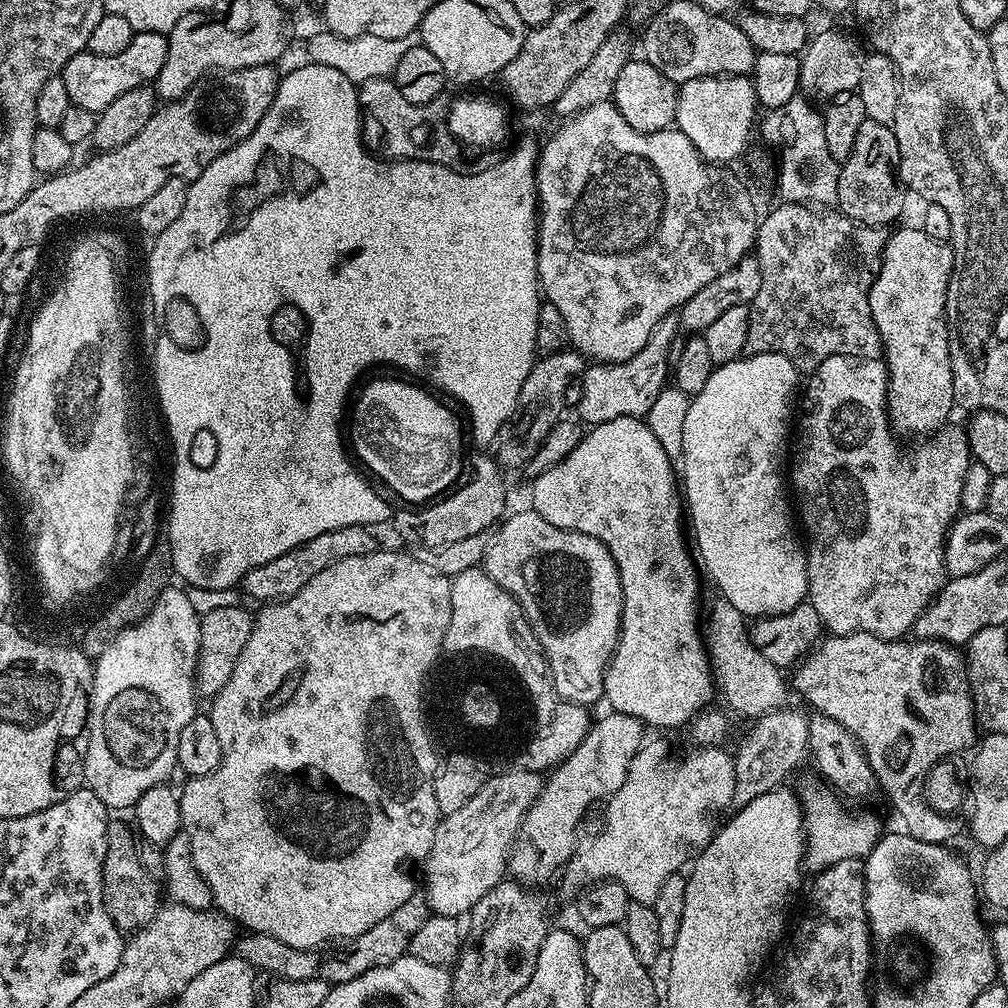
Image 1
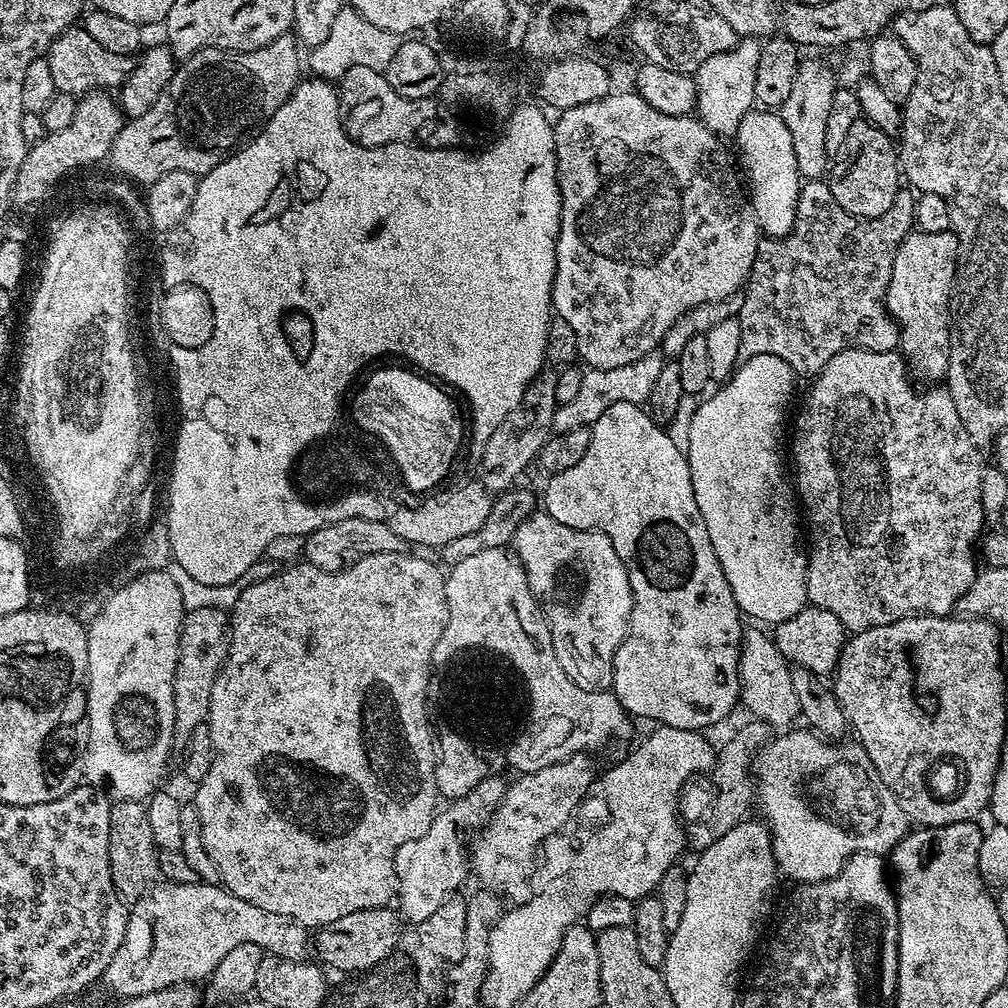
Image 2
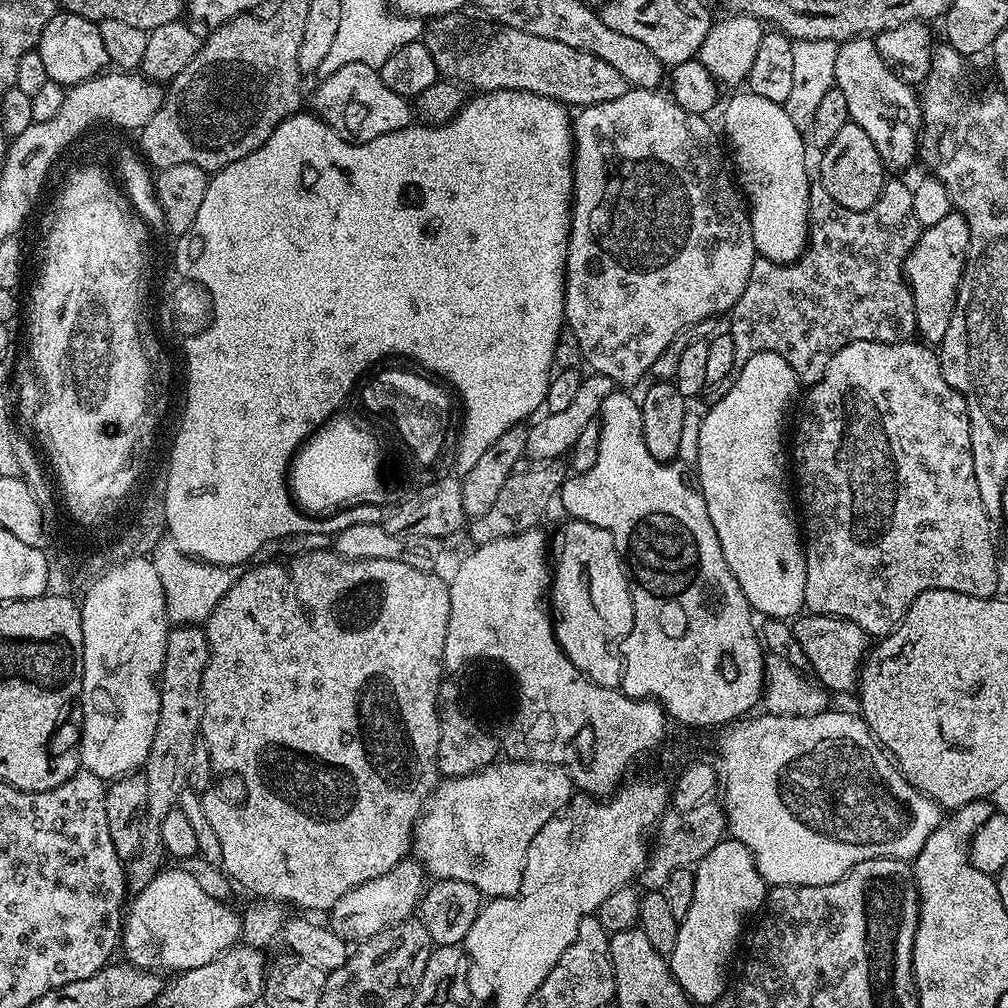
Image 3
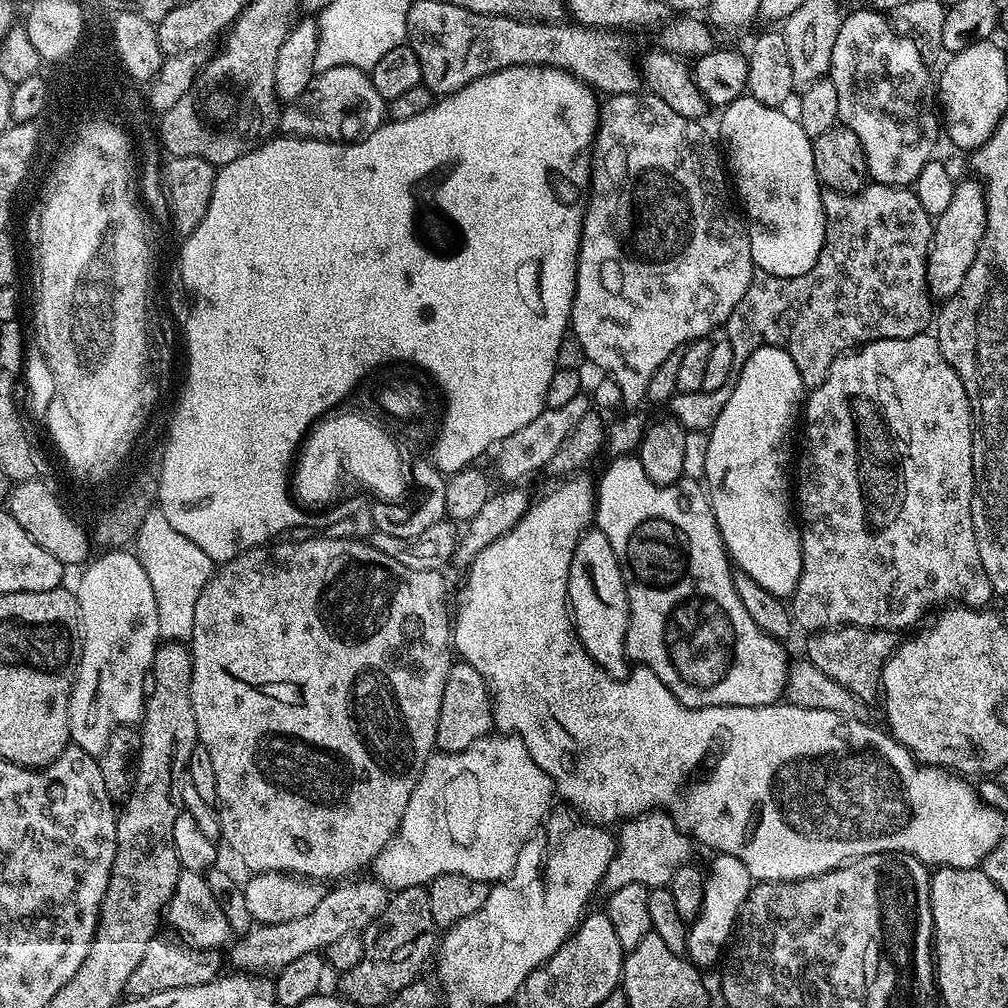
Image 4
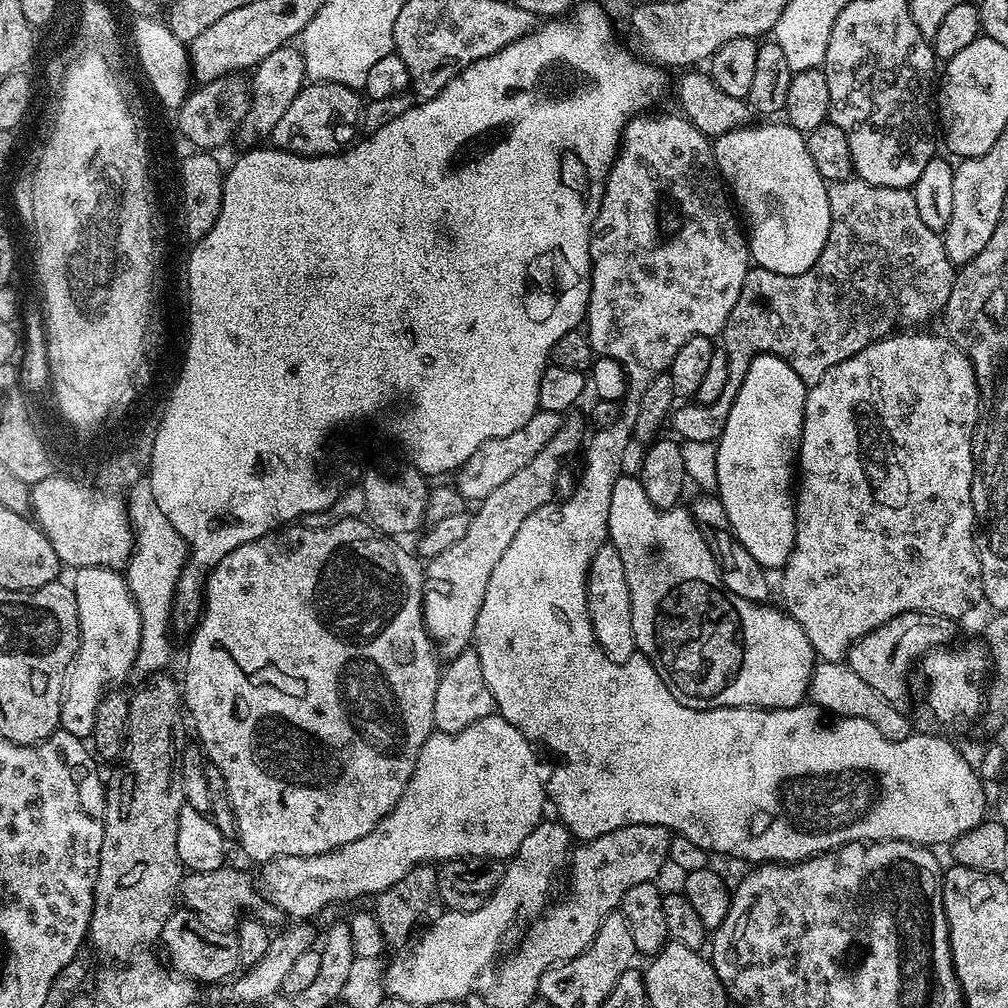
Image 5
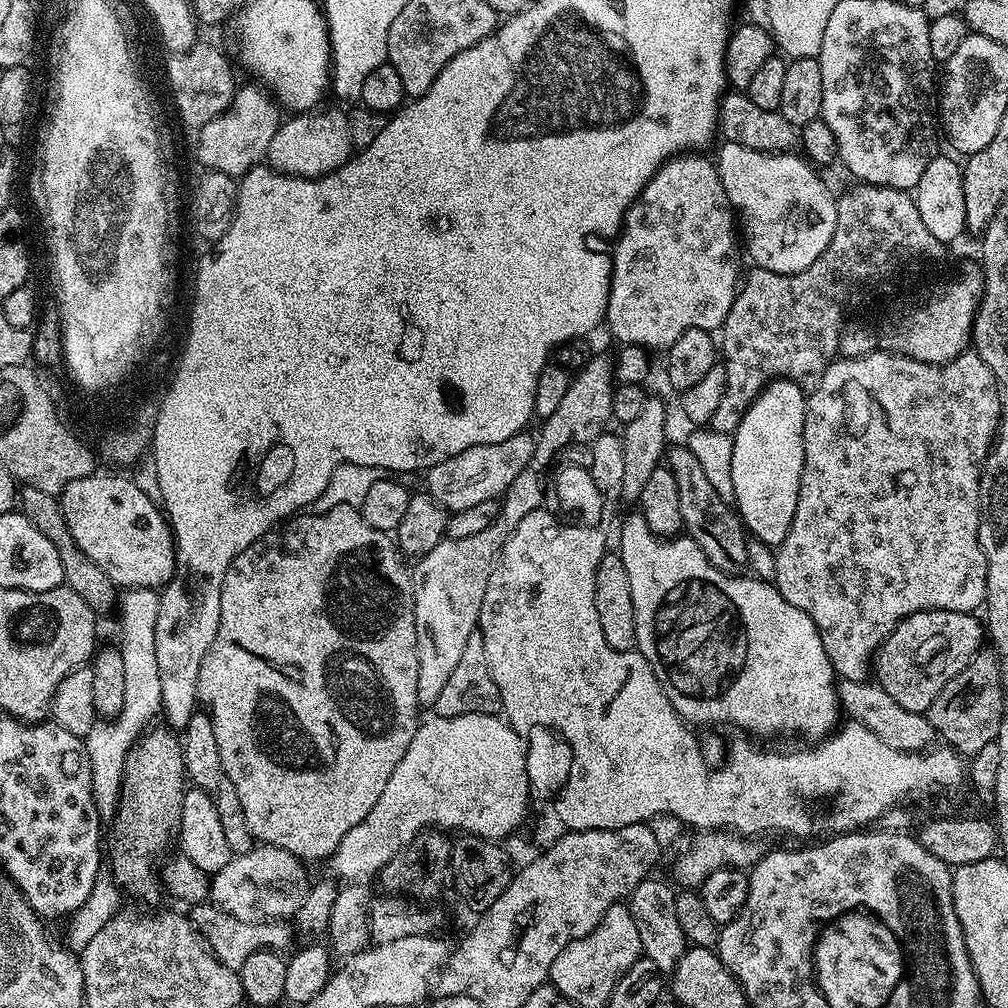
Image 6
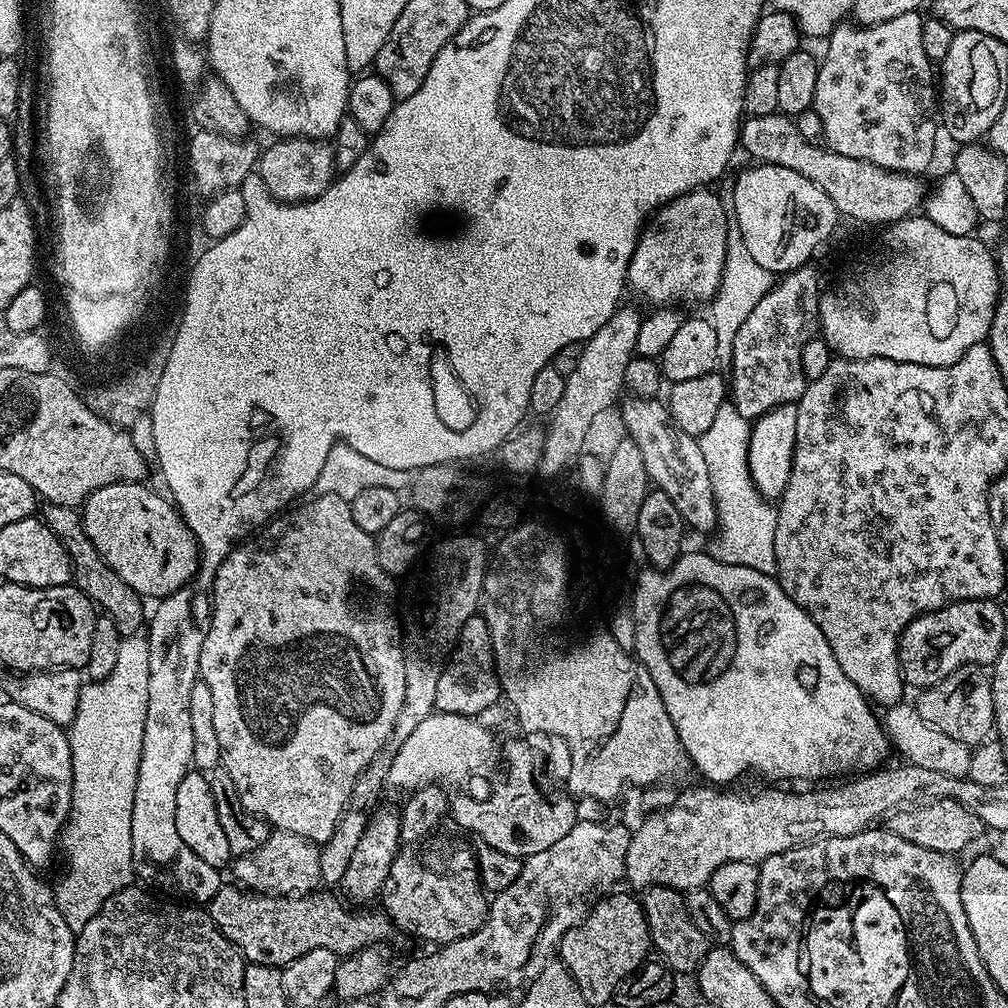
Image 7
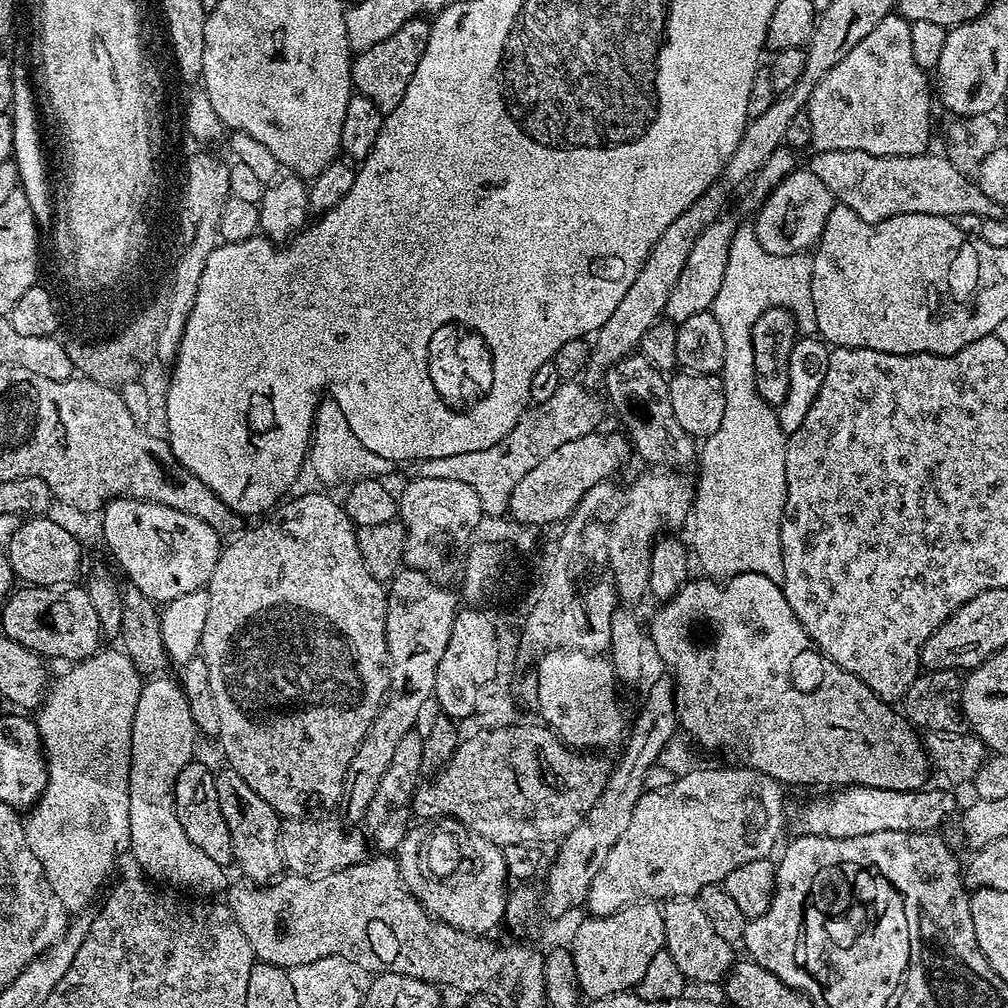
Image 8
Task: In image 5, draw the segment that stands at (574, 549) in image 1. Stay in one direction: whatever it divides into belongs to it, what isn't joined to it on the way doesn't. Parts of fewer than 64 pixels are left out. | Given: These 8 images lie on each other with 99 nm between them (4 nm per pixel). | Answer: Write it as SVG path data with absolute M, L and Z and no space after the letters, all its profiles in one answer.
M610 542L603 544L590 562L588 609L590 622L594 626L594 638L598 638L602 650L610 659L621 664L631 656L637 655L638 649L632 625L630 586L626 586L626 566L622 566L622 558L618 558L618 550L614 550Z

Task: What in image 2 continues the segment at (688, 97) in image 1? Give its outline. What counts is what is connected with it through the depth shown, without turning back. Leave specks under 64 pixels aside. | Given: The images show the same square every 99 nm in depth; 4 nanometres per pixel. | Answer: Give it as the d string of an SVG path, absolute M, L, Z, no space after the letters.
M744 38L730 50L722 54L713 54L702 62L694 74L696 81L696 112L699 119L710 131L721 137L731 137L738 130L738 122L756 104L754 94L754 74L758 70L758 54L761 41L756 38Z

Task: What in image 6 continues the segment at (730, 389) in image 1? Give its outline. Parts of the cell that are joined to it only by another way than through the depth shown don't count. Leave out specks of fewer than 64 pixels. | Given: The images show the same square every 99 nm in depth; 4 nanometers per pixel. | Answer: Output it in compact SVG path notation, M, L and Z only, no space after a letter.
M771 380L746 410L742 422L731 433L732 453L730 454L731 499L741 523L759 543L778 546L786 538L794 522L794 510L798 510L798 490L802 482L804 465L804 423L806 422L806 393L789 380Z

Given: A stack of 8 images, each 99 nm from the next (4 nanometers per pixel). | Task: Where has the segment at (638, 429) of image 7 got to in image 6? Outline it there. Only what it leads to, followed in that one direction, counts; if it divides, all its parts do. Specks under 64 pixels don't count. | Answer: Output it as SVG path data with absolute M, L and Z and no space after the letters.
M686 446L669 451L668 467L677 480L678 503L685 533L698 542L699 548L716 568L729 574L739 573L743 569L741 567L748 564L750 543L739 513L733 510L725 497L718 494L702 469L702 464Z

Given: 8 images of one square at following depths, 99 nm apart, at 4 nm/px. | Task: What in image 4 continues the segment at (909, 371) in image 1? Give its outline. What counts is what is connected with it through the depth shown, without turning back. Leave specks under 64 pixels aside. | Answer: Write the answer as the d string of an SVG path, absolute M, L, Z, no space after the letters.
M979 179L960 180L950 206L935 217L932 229L932 245L928 251L928 290L937 301L951 298L966 279L966 270L974 266L974 254L982 242L986 230L986 202L984 189Z

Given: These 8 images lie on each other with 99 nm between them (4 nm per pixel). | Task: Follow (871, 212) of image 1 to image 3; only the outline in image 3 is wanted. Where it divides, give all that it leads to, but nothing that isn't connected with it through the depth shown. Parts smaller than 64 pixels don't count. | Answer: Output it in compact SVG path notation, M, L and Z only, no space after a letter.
M849 122L842 126L841 132L834 137L834 142L820 153L820 176L818 183L846 210L870 210L884 189L886 169L874 141L862 130L862 126Z

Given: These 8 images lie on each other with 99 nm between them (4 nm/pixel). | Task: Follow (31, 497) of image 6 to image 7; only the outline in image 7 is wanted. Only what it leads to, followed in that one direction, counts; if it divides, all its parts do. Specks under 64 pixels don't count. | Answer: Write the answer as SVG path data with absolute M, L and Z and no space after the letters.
M46 502L41 507L40 518L66 549L71 559L75 587L79 588L82 594L86 594L101 613L112 619L114 626L118 626L121 637L137 635L146 624L145 601L133 588L126 586L126 582L122 582L117 572L98 554L97 548L85 532L83 515L72 507Z

